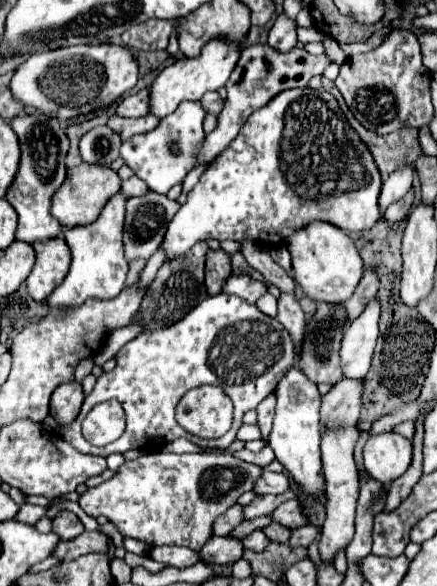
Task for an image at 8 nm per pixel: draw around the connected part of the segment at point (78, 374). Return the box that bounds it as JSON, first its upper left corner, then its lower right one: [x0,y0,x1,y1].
[74,357,94,383]

